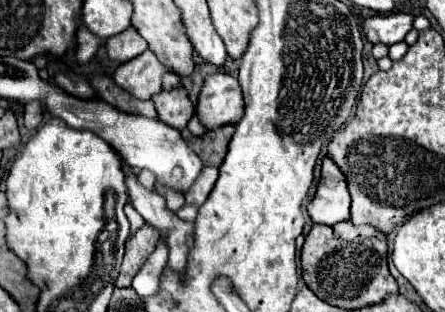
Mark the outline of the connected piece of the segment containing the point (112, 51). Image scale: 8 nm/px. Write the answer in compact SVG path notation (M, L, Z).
M129 27L123 33L109 37L105 41L105 49L107 49L107 57L111 61L127 63L127 61L135 59L137 55L141 55L147 49L147 43L133 27Z

